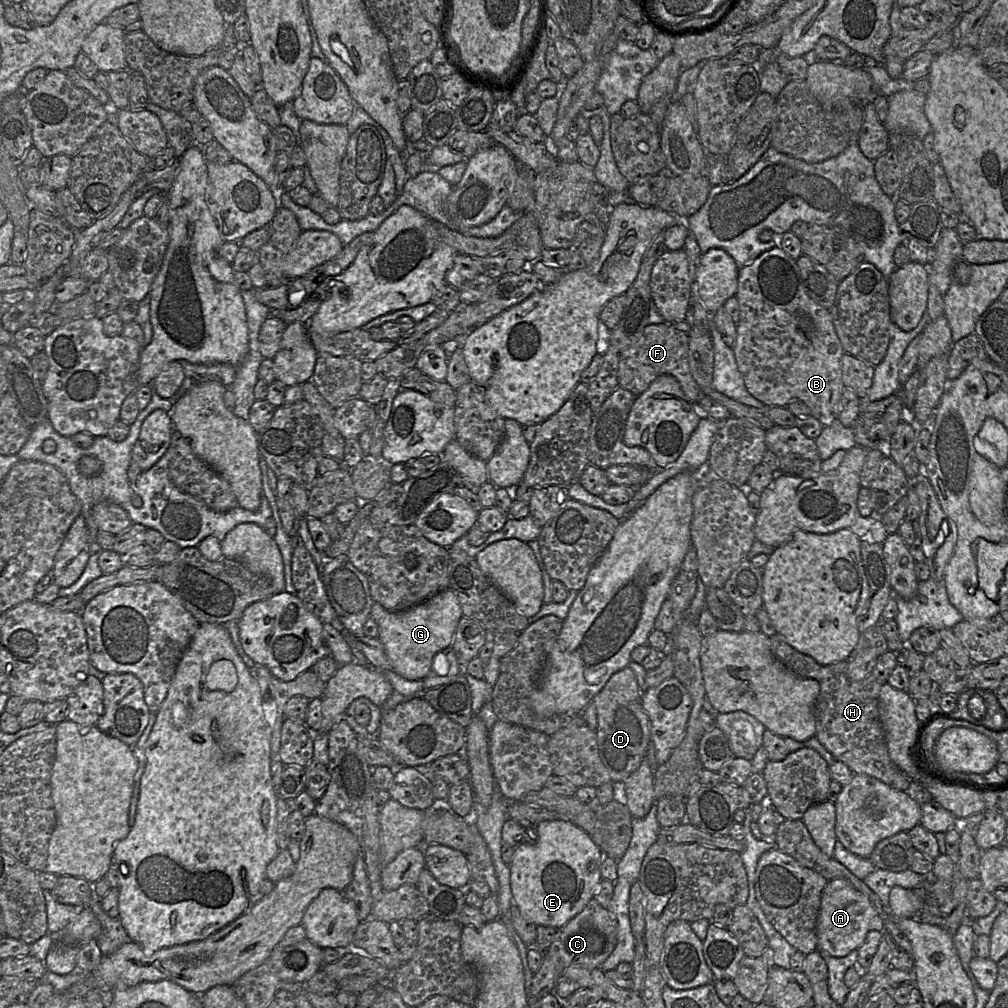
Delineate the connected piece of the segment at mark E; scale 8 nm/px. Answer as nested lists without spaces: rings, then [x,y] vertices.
[[[541,821],[534,829],[536,843],[517,846],[509,865],[513,901],[527,921],[559,929],[594,898],[602,880],[600,865],[605,855],[586,832],[569,821]]]

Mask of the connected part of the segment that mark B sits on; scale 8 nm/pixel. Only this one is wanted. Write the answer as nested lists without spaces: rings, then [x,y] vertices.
[[[780,246],[761,253],[755,260],[739,269],[738,286],[735,295],[739,302],[739,320],[736,323],[736,339],[733,347],[738,369],[742,374],[748,392],[766,406],[787,407],[791,401],[801,400],[811,410],[823,426],[831,425],[839,419],[840,404],[845,385],[842,377],[841,359],[845,353],[837,335],[830,310],[816,303],[807,293],[796,260],[788,256]]]

